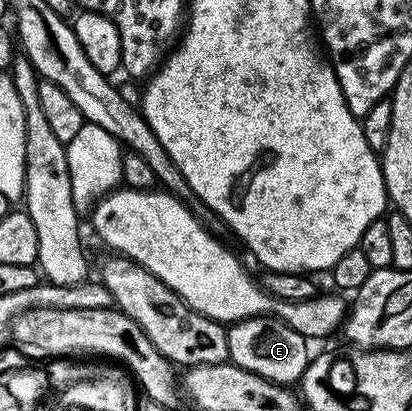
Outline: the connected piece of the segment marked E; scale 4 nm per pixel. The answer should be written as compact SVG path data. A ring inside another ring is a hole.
M270 315L234 322L227 330L227 338L230 364L241 367L253 375L261 375L273 383L291 387L306 371L309 362L308 338L302 337L300 333L293 331L293 327L275 320Z

